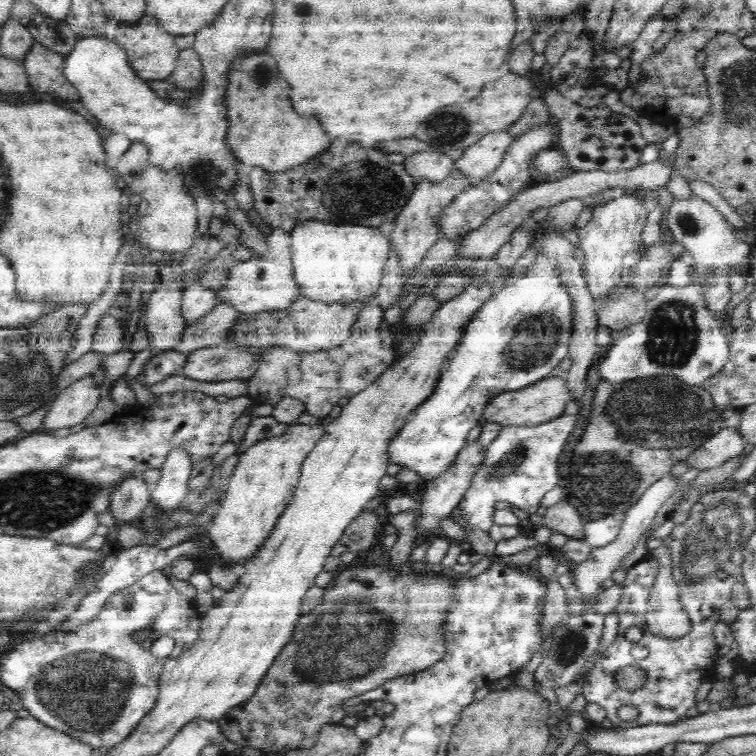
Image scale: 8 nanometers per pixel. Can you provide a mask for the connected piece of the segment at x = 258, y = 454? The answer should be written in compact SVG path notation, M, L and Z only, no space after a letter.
M286 423L285 430L274 438L261 439L239 454L223 501L215 509L212 523L206 526L204 538L216 554L230 560L232 565L252 559L265 542L292 500L299 483L301 468L312 447L324 436L327 427L318 423L302 425Z

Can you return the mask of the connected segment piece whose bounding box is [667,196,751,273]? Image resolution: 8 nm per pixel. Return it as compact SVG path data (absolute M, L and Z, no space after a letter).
M698 196L688 200L676 198L670 206L667 225L671 230L671 236L686 247L687 253L692 254L694 266L708 270L709 273L718 267L736 266L750 254L750 245L735 237L737 228L732 227L712 204Z

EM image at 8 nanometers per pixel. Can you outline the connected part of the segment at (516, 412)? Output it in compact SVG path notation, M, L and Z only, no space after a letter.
M560 372L543 378L523 389L504 391L493 395L487 402L483 417L487 422L498 423L502 426L534 426L545 420L556 418L564 412L566 403L570 400L567 379Z

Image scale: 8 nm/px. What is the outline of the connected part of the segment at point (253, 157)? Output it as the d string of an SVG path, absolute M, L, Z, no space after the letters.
M270 54L240 56L231 64L228 71L230 84L225 88L226 98L222 96L226 122L230 122L226 140L228 148L232 148L245 171L244 164L248 164L248 168L264 166L267 171L287 171L290 167L307 163L308 158L319 155L320 150L326 150L324 142L328 142L328 134L324 134L316 122L304 122L304 118L294 114L288 104L288 84L280 78L276 62Z

